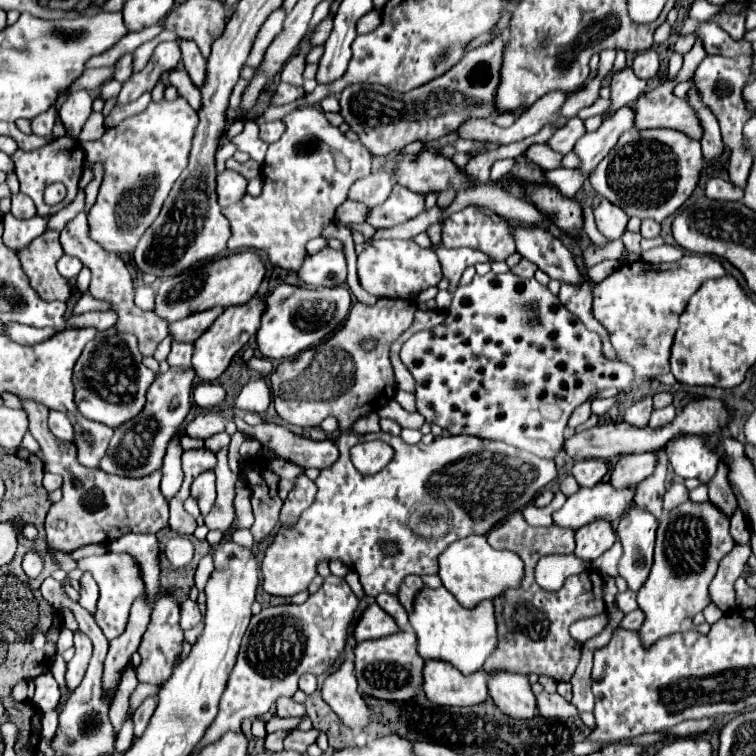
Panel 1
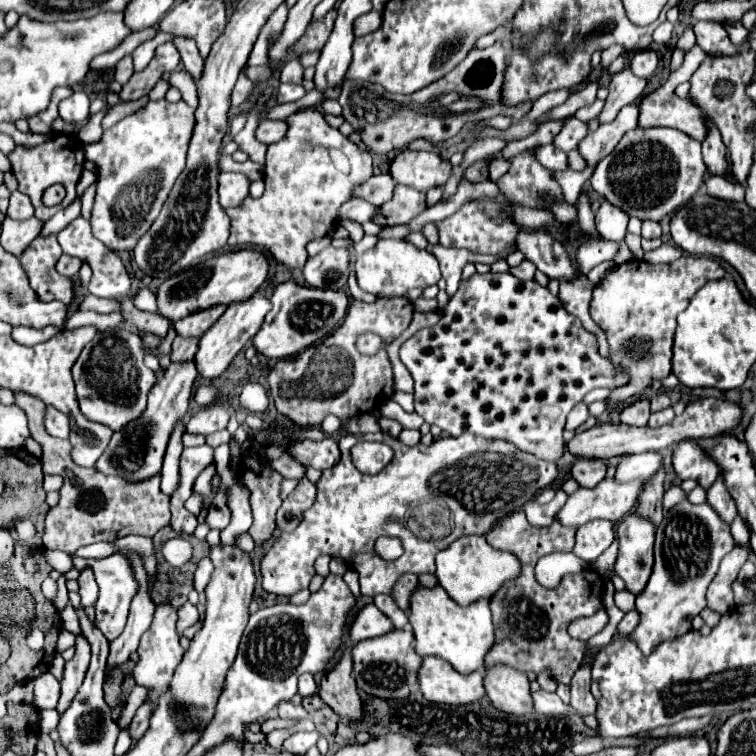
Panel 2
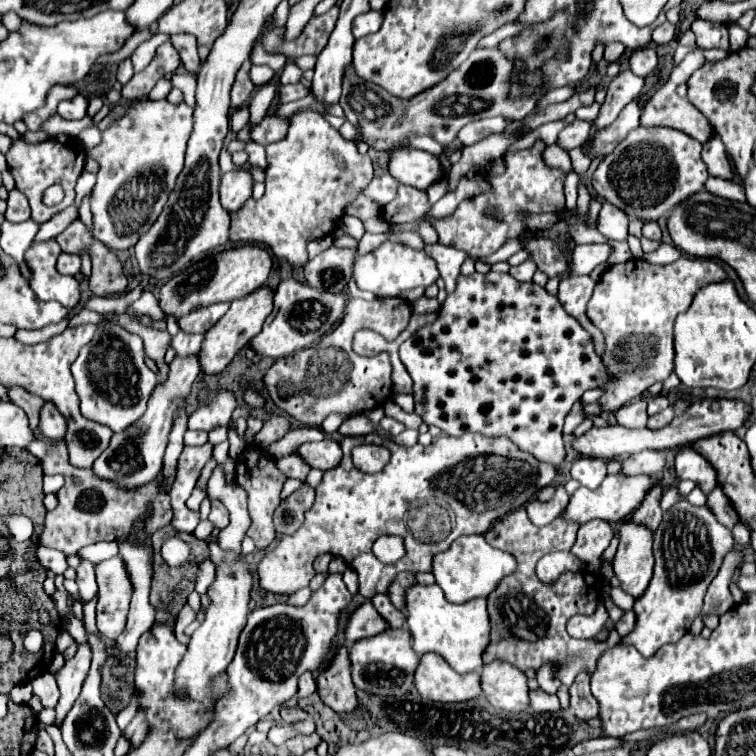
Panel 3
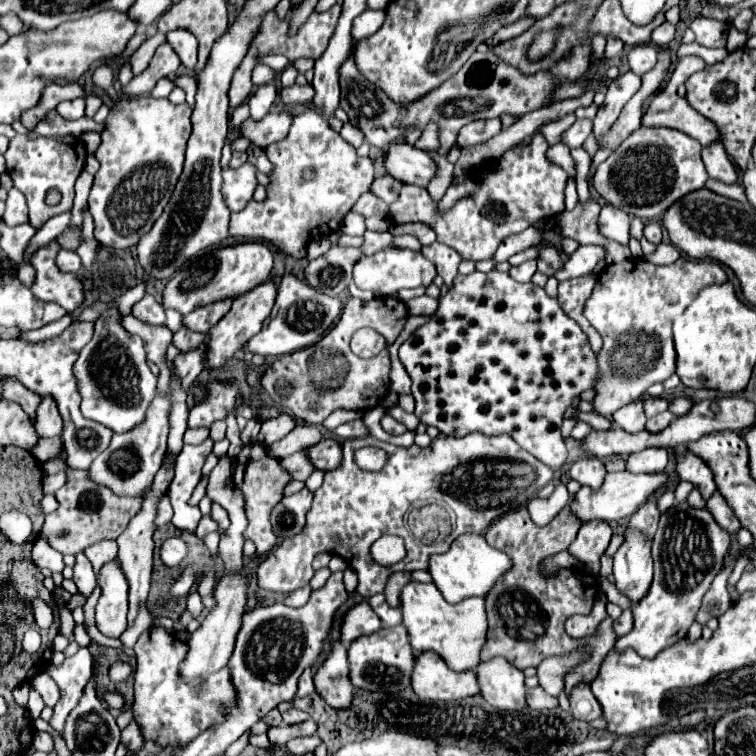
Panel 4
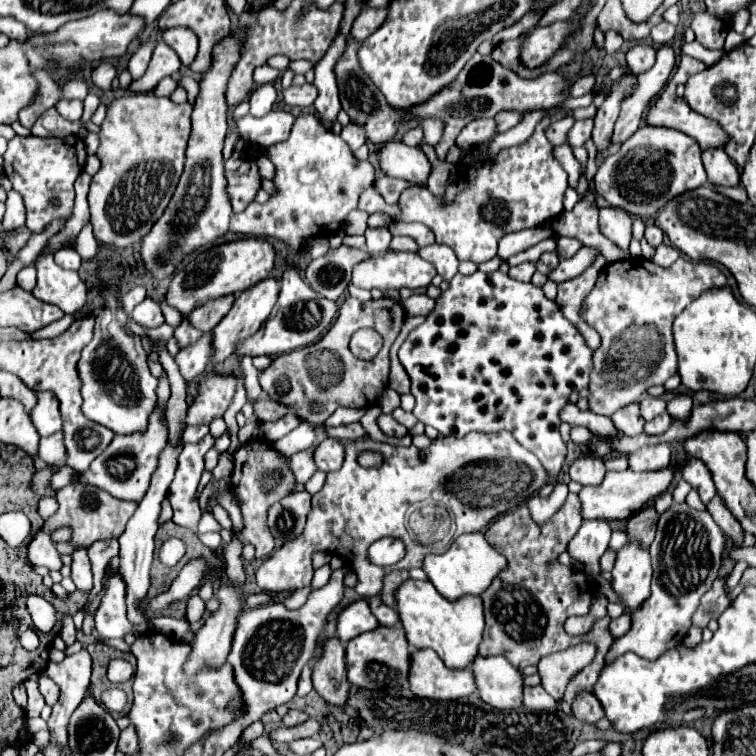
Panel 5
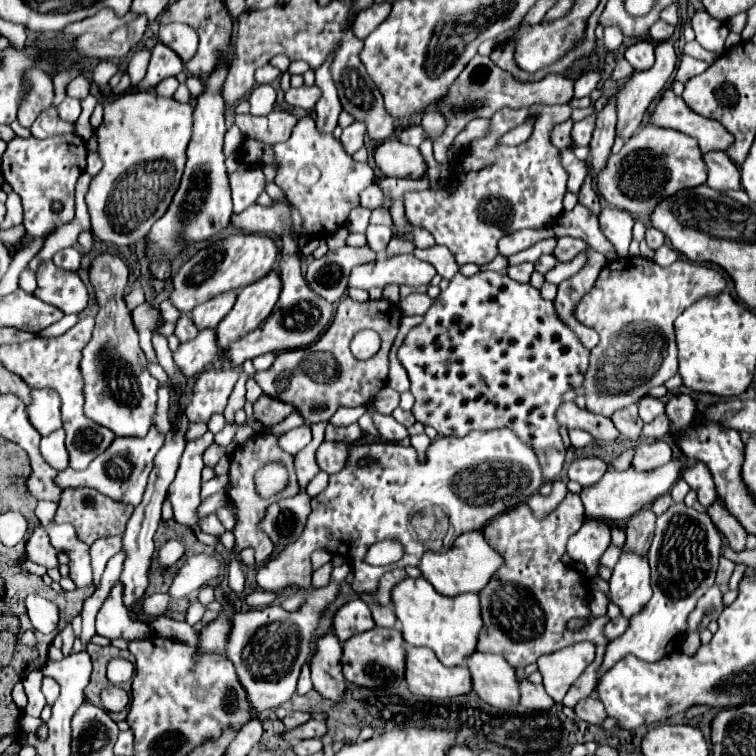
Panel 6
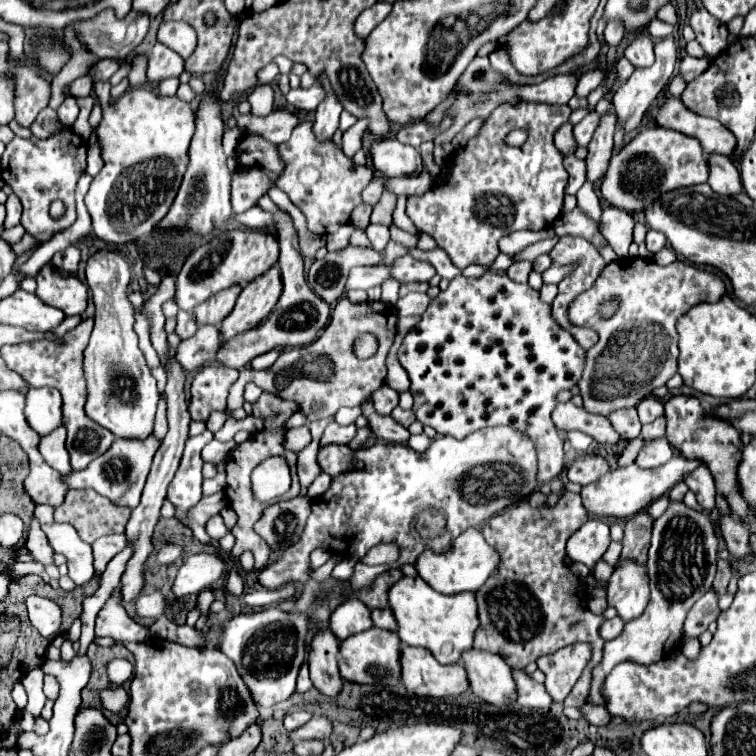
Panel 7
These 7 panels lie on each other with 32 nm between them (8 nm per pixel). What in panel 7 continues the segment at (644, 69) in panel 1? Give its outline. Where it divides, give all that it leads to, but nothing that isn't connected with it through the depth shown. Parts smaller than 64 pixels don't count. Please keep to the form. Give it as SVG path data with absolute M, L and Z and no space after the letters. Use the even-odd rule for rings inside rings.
M638 34L628 48L624 50L624 56L630 60L636 68L648 68L654 64L654 50L652 50L652 38L648 34Z

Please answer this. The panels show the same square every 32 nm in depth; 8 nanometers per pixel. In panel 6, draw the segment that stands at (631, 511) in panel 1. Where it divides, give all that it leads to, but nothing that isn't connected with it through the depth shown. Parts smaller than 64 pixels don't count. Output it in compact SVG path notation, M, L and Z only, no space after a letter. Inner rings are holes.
M622 550L610 578L610 602L622 608L622 616L632 618L652 596L650 564L644 554Z

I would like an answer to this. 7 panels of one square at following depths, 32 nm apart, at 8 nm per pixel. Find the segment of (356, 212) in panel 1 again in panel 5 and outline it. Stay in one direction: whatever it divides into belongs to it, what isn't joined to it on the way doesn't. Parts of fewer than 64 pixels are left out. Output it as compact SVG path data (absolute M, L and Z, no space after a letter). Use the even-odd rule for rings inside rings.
M370 186L368 190L364 190L360 194L360 202L358 202L358 210L366 212L366 214L374 214L374 212L383 212L388 214L394 221L399 222L400 209L397 204L389 205L384 202L384 198Z

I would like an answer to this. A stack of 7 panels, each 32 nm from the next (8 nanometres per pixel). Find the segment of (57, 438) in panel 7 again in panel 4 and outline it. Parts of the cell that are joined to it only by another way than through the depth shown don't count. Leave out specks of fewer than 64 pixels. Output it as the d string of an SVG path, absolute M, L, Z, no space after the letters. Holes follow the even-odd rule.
M40 438L34 446L32 446L32 454L38 460L48 460L58 456L62 450L62 438Z

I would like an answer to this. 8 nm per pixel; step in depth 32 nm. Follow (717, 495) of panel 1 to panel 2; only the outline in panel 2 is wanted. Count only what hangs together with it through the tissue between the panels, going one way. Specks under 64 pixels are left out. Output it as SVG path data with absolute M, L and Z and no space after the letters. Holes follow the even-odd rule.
M722 472L720 476L716 478L716 484L712 484L712 488L708 488L708 504L718 512L718 516L724 520L724 522L732 522L738 514L736 510L736 502L732 500L732 496L728 494L728 488L722 480Z

